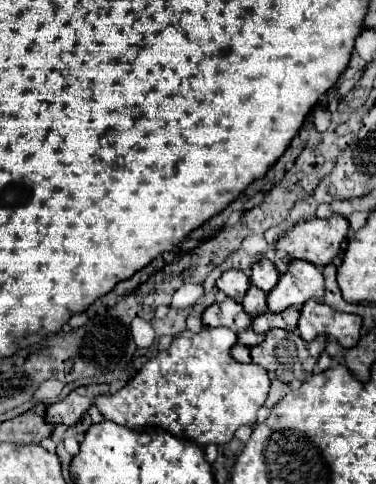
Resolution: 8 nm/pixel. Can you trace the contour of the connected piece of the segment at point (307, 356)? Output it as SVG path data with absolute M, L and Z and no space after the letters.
M273 328L265 334L265 340L263 344L259 346L243 346L243 344L235 344L231 348L231 356L237 360L237 362L255 362L255 364L261 364L265 370L269 372L275 372L275 376L283 382L291 382L293 378L305 378L307 374L311 374L313 366L317 364L317 358L321 354L321 350L325 350L325 336L319 336L315 342L303 342L299 338L299 334L293 330L293 332L287 332L287 330L279 330L279 328Z

